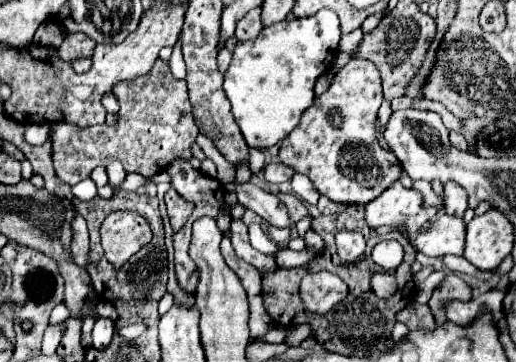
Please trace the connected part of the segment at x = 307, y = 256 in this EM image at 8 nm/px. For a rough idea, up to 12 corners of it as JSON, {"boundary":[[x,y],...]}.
{"boundary":[[282,249],[276,255],[280,267],[306,265],[314,257],[310,249],[294,253]]}

